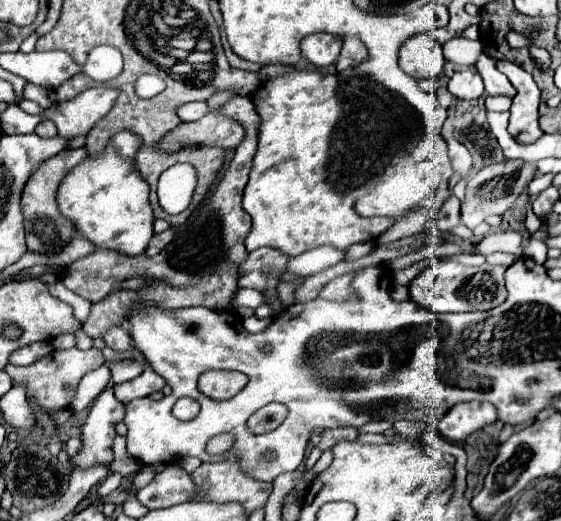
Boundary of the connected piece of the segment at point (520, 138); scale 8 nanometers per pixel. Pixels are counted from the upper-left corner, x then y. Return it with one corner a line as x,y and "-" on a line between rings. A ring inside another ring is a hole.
497,61
497,69
507,75
511,85
517,89
517,95
513,97
511,105
511,117
509,117
509,127
507,131
515,137
517,143
529,145
537,141
543,131
537,125
537,107
539,107
539,97
541,91
533,77
521,69
517,63
511,61

